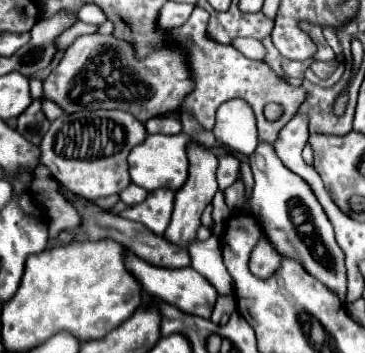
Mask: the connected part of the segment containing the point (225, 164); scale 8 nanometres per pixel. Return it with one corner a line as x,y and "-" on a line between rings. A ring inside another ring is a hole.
219,155
219,169
217,169
217,181
219,189
225,191
229,185
233,185
239,179
239,161
231,155

